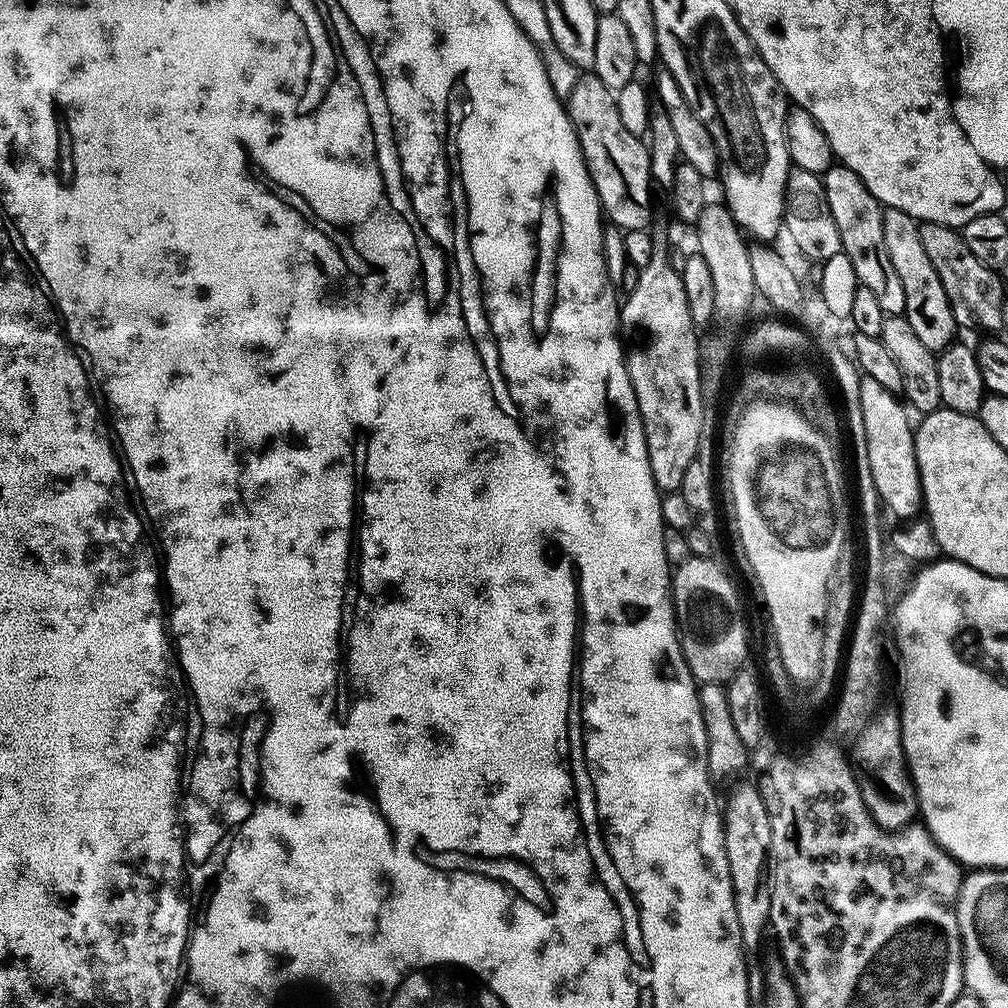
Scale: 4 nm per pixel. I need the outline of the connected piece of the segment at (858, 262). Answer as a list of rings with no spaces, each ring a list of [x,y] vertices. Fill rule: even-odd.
[[[837,163],[823,173],[826,202],[830,202],[830,214],[834,214],[834,226],[838,226],[840,246],[854,264],[854,274],[863,287],[874,290],[878,306],[882,306],[885,316],[902,316],[906,306],[906,294],[902,282],[898,282],[898,273],[886,254],[886,234],[882,230],[884,208],[879,200],[866,190],[862,178],[854,174],[845,164]]]

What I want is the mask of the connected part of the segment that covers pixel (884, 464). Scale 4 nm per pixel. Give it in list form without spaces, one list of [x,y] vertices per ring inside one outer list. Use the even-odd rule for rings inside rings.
[[[864,378],[860,382],[860,409],[864,423],[864,441],[866,450],[869,451],[870,474],[873,476],[879,503],[894,510],[896,518],[915,517],[922,508],[922,493],[920,471],[916,465],[914,427],[906,422],[905,405],[878,382]]]

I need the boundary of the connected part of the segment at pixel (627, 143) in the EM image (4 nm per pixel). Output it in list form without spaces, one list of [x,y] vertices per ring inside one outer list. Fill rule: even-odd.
[[[584,74],[566,98],[566,107],[603,215],[621,230],[647,229],[652,220],[652,196],[648,191],[654,188],[649,145],[626,130],[618,115],[615,91],[607,88],[595,74]]]

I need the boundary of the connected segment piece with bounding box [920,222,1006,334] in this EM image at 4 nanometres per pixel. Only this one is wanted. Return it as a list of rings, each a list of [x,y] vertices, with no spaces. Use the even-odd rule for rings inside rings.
[[[921,223],[920,237],[930,263],[934,270],[938,270],[938,278],[942,278],[942,286],[946,290],[946,298],[957,325],[961,329],[985,328],[988,334],[999,333],[996,331],[1005,327],[1002,322],[1002,306],[1006,303],[1006,284],[1000,279],[999,271],[982,266],[982,262],[974,258],[970,246],[966,246],[963,235],[948,224]]]

